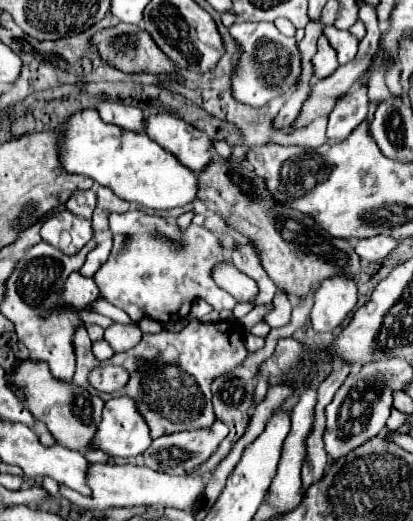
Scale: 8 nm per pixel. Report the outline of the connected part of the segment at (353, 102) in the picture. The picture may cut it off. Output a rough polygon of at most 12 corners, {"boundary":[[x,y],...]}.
{"boundary":[[366,88],[330,112],[326,138],[342,142],[366,118]]}

